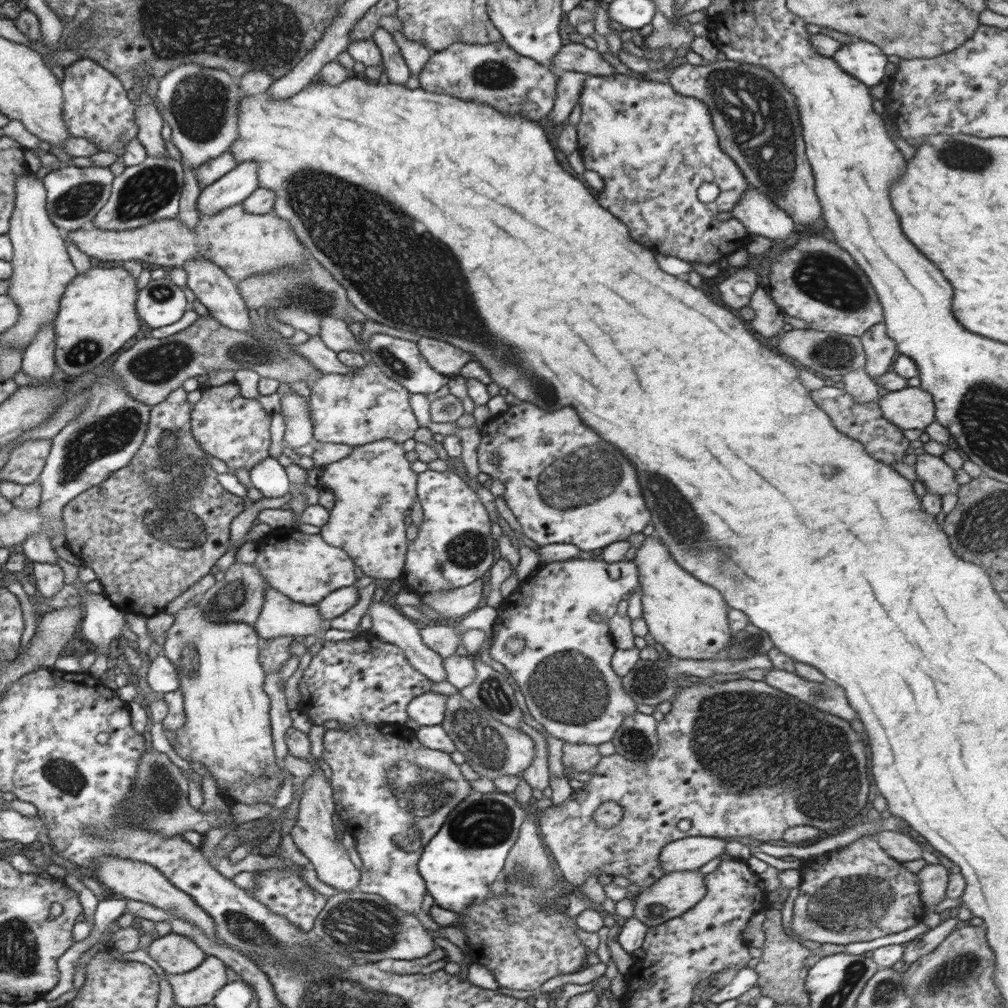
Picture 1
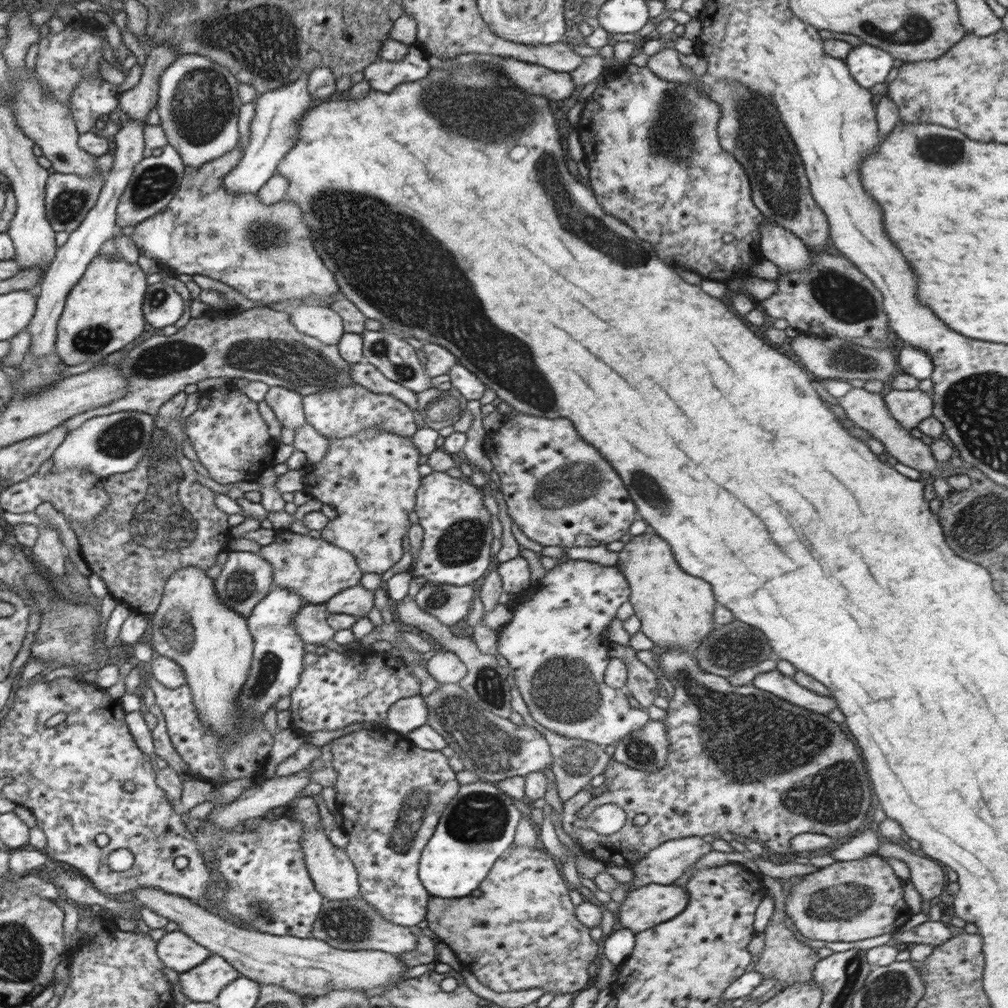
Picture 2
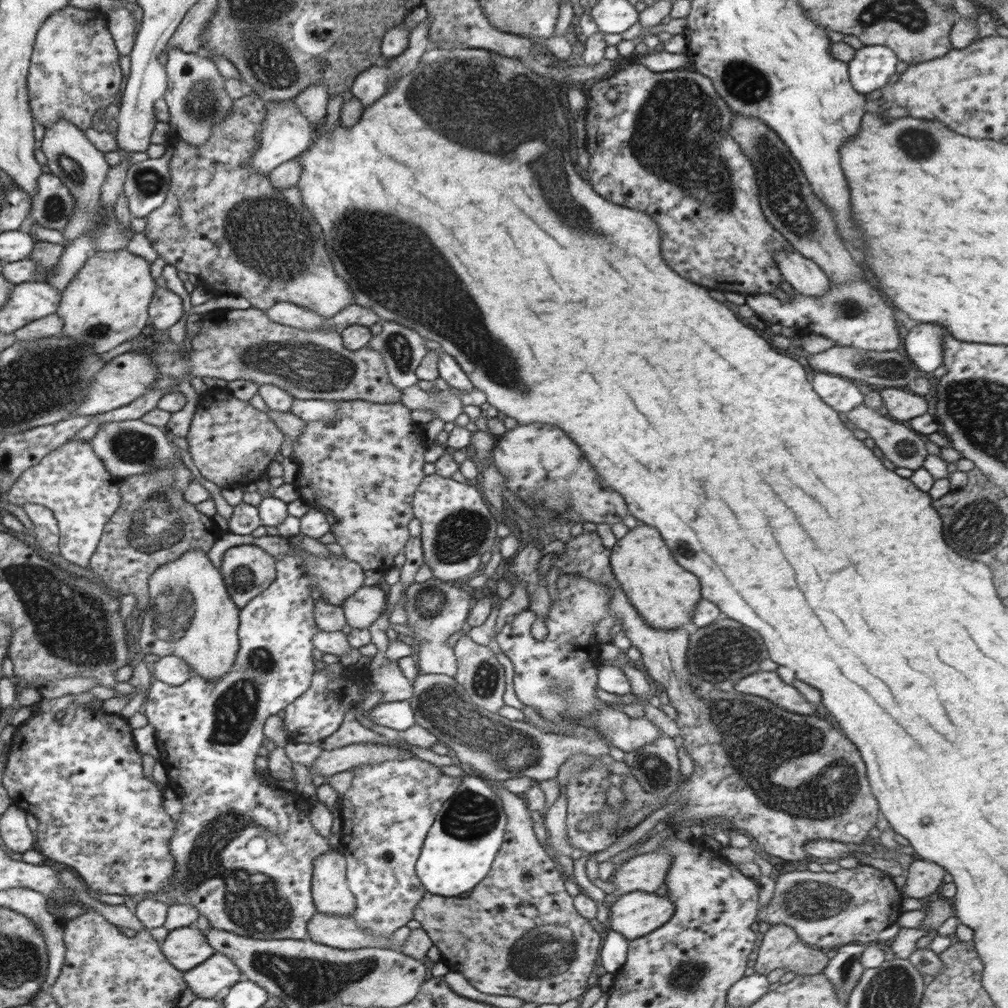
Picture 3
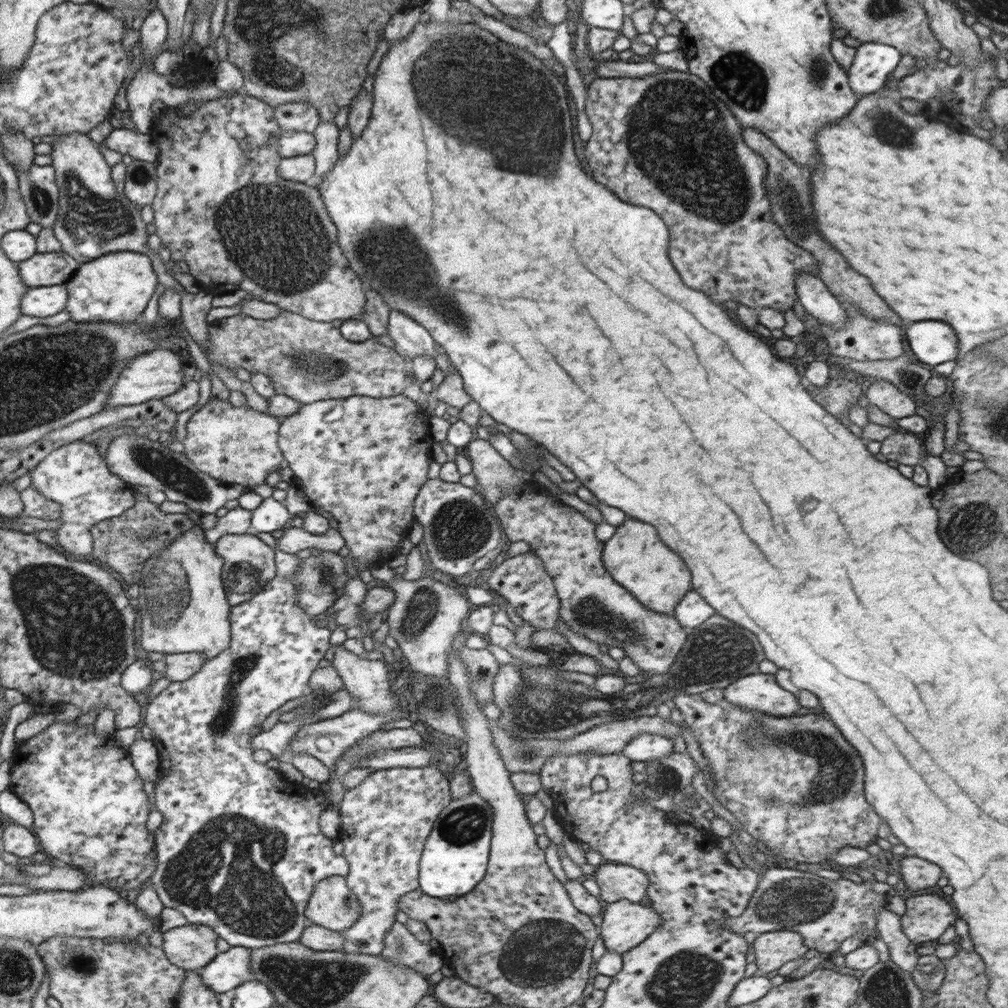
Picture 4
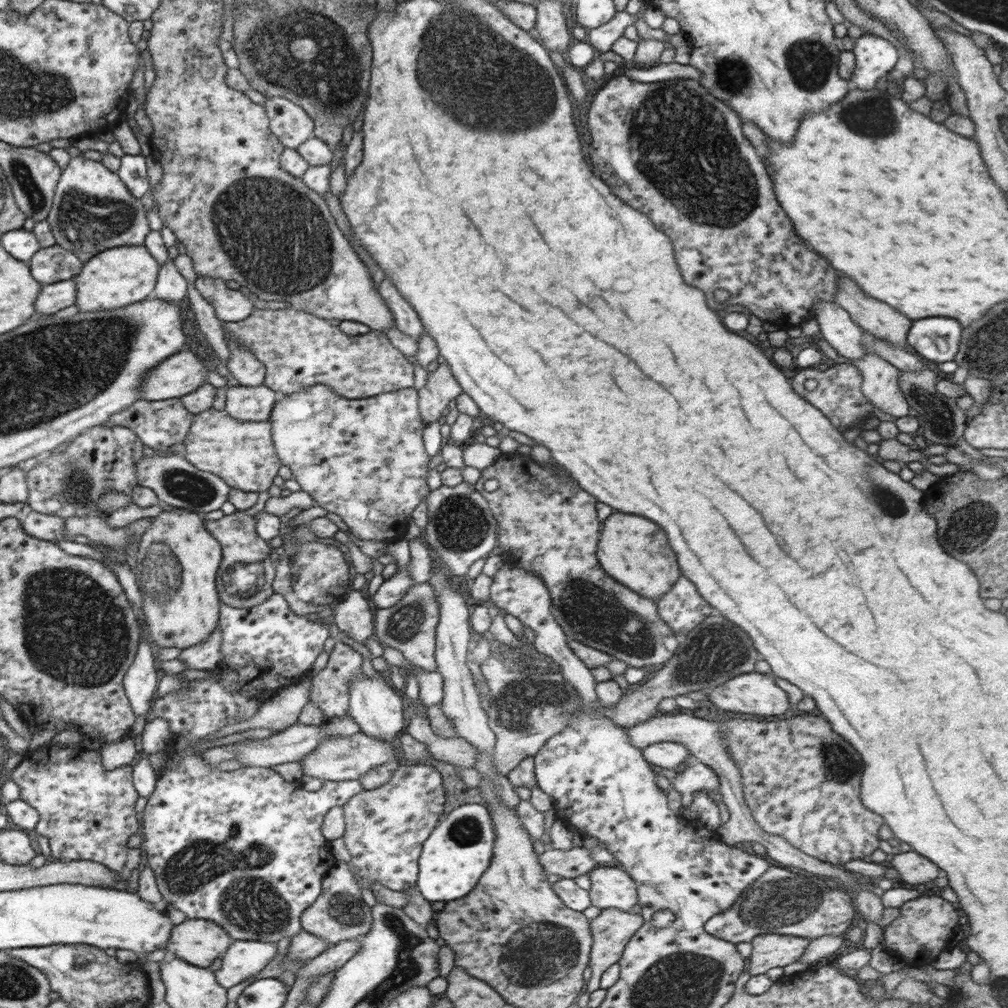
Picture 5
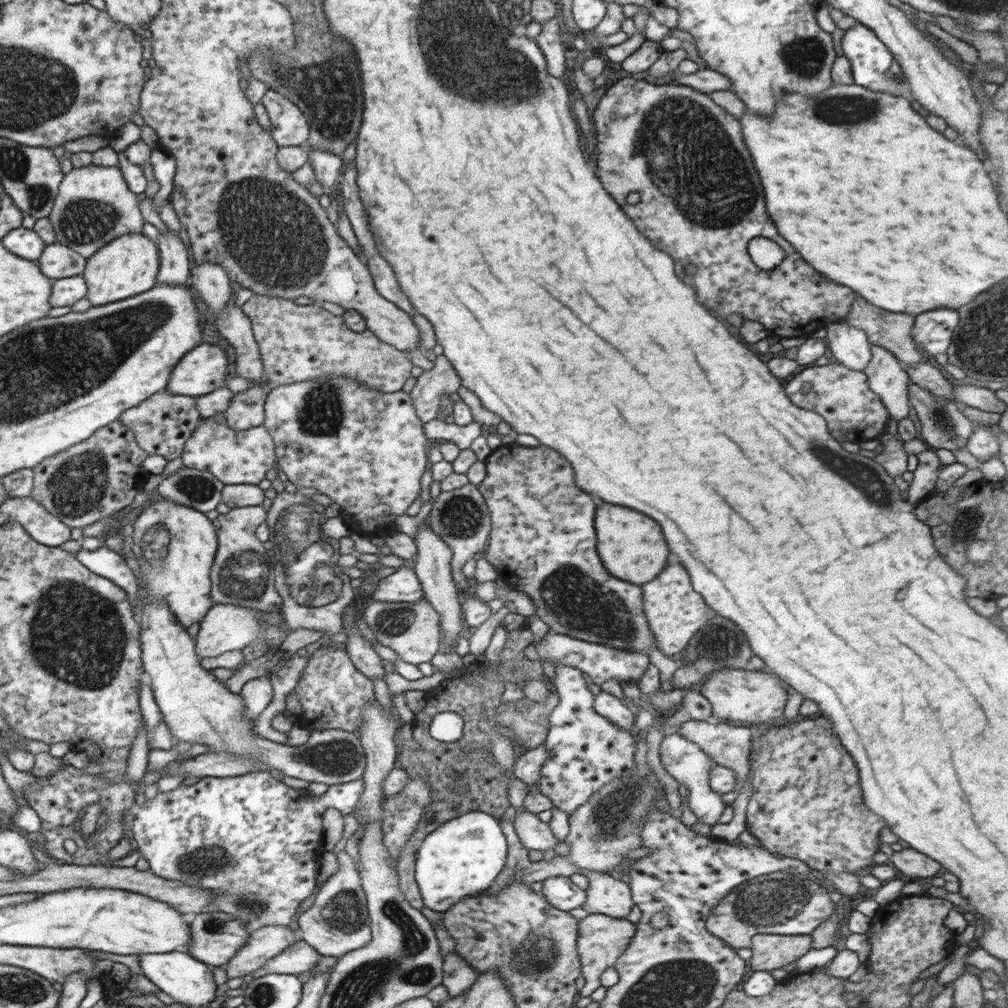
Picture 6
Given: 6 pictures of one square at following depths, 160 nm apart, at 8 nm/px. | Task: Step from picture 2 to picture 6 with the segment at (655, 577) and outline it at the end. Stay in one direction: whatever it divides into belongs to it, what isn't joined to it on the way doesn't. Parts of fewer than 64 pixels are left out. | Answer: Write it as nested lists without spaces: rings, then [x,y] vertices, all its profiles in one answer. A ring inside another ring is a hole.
[[[603,501],[596,507],[594,526],[599,557],[611,575],[642,586],[645,582],[653,581],[654,577],[665,569],[668,544],[662,536],[660,526],[652,518],[636,510],[628,510],[625,506]]]

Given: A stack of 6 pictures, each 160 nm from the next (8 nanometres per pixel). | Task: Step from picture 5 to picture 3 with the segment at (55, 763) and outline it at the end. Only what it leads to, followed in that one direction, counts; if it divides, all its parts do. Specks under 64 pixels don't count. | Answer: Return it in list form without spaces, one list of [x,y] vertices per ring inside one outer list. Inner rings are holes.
[[[74,695],[56,699],[41,698],[37,704],[34,704],[34,712],[29,716],[29,719],[15,727],[13,739],[6,749],[7,760],[2,786],[8,791],[12,804],[30,812],[39,820],[36,832],[38,837],[37,849],[50,860],[55,860],[60,862],[60,864],[74,868],[92,891],[96,891],[99,894],[132,895],[137,898],[156,894],[157,892],[170,892],[172,889],[169,884],[175,871],[175,860],[170,854],[169,842],[174,834],[176,820],[173,821],[170,815],[164,811],[164,807],[162,807],[164,789],[156,781],[150,782],[144,776],[142,758],[138,754],[138,747],[136,747],[134,742],[133,729],[130,727],[127,717],[123,714],[105,713],[102,709],[90,707],[89,704],[74,704],[74,701],[72,701],[74,700],[73,697]],[[63,708],[66,710],[64,717],[60,720],[56,719],[56,713]]]

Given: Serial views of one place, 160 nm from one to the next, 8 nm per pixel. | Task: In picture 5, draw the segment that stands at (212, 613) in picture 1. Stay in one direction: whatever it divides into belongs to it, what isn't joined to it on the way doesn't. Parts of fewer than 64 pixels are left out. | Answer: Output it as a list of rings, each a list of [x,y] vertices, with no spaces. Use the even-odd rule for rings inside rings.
[[[235,511],[224,515],[219,520],[207,521],[206,528],[221,544],[222,560],[215,583],[222,604],[232,608],[250,608],[264,603],[273,594],[273,581],[276,573],[276,562],[271,547],[256,530],[257,516],[246,511]]]

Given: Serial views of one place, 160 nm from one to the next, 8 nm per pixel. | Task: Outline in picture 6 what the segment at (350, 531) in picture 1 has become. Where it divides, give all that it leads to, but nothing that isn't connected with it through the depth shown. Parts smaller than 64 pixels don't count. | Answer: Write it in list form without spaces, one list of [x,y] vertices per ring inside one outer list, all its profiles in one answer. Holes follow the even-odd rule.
[[[330,375],[329,377],[318,377],[312,380],[293,382],[274,387],[271,392],[267,394],[264,411],[265,419],[263,425],[273,438],[277,456],[276,463],[280,466],[281,472],[285,472],[288,482],[292,485],[294,484],[296,487],[316,488],[318,493],[329,496],[334,504],[340,506],[341,514],[346,522],[348,522],[350,530],[352,531],[357,531],[368,536],[376,535],[384,537],[402,531],[401,527],[394,524],[393,516],[404,515],[407,508],[414,502],[416,497],[420,495],[420,478],[424,476],[424,472],[430,467],[427,438],[424,436],[424,431],[422,430],[424,422],[416,415],[416,409],[414,409],[409,393],[402,390],[385,393],[376,389],[369,389],[348,377]]]

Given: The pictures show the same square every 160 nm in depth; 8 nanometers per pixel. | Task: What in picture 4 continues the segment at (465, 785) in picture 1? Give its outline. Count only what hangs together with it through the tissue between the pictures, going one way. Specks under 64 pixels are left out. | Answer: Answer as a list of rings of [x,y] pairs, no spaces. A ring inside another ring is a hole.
[[[433,764],[426,768],[402,767],[376,770],[358,786],[347,789],[339,803],[341,829],[338,840],[344,845],[343,861],[349,864],[345,876],[348,888],[361,904],[360,918],[343,932],[343,952],[348,954],[380,954],[384,935],[396,921],[397,901],[419,888],[419,864],[423,848],[437,816],[453,800],[449,780]]]

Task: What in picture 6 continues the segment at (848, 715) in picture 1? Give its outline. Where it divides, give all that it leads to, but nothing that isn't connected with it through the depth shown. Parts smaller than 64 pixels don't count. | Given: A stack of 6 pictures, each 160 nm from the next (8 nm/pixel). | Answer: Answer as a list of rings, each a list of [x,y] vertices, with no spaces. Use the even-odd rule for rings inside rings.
[[[718,669],[708,676],[708,680],[698,688],[702,696],[710,702],[712,716],[728,720],[730,724],[743,727],[744,724],[768,724],[782,716],[785,711],[788,692],[785,685],[774,674],[746,669]]]

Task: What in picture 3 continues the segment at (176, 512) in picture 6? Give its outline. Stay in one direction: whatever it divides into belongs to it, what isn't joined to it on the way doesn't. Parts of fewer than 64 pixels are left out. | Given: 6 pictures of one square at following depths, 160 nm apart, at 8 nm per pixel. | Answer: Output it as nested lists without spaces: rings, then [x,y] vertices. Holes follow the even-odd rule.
[[[188,549],[177,559],[160,565],[153,574],[154,606],[145,615],[142,632],[140,632],[141,653],[137,654],[131,667],[143,662],[146,655],[154,654],[159,657],[178,656],[190,666],[192,674],[206,680],[212,686],[214,680],[226,676],[234,665],[240,648],[238,637],[240,610],[228,594],[221,570],[212,565],[208,555],[200,549]]]

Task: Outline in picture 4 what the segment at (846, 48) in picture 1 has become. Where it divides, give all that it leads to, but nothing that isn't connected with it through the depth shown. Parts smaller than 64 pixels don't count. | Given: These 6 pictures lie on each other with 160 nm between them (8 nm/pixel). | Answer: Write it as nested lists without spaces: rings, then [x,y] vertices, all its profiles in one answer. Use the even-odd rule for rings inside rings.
[[[865,42],[855,52],[850,70],[847,70],[850,88],[858,96],[876,93],[880,88],[886,86],[886,80],[891,76],[893,70],[898,66],[901,52],[886,43]]]

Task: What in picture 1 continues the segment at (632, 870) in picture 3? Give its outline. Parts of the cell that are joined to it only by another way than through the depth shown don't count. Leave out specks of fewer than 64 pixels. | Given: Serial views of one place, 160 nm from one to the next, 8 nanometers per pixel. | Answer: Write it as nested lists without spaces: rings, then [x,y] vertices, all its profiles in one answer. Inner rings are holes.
[[[701,834],[669,842],[659,854],[661,869],[665,874],[698,870],[713,858],[726,856],[726,842],[727,839],[705,837]]]

